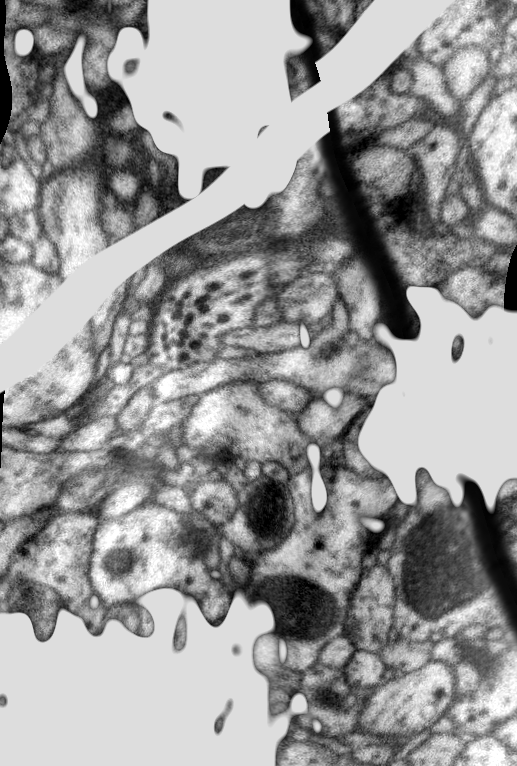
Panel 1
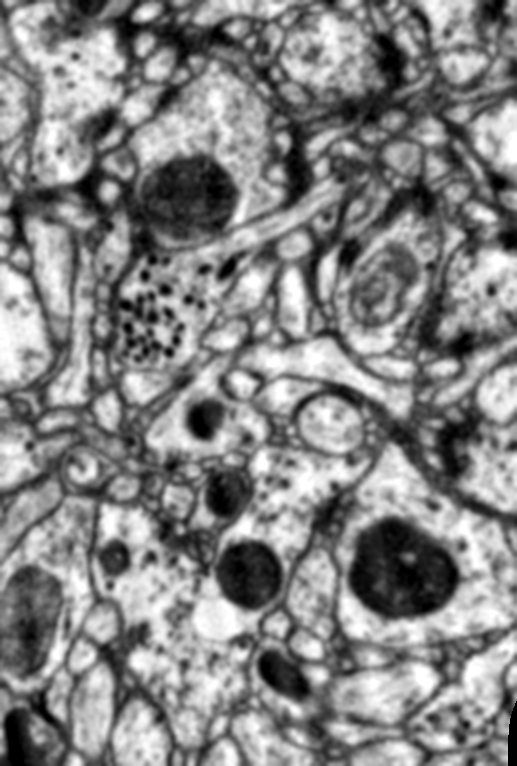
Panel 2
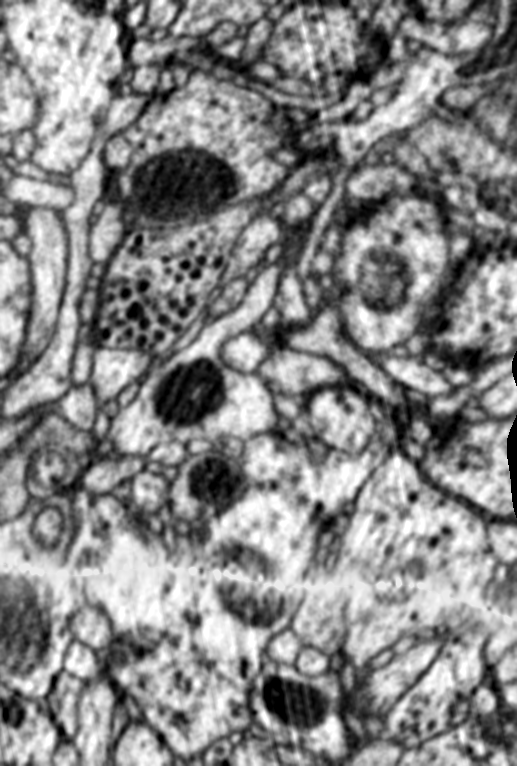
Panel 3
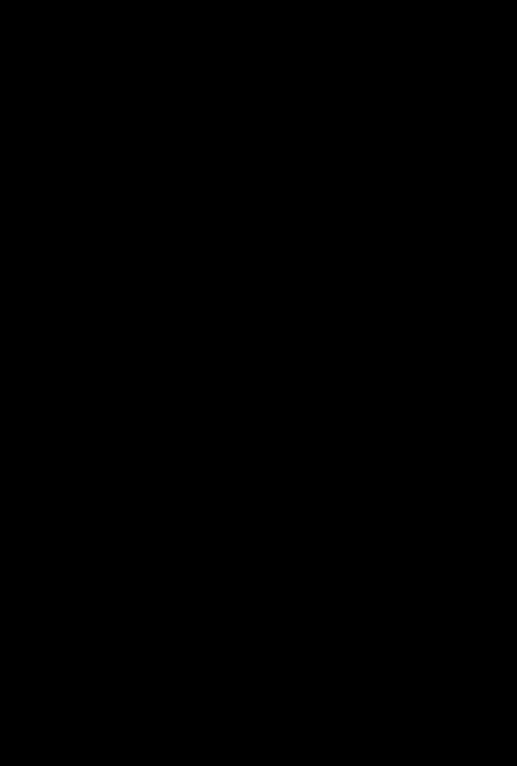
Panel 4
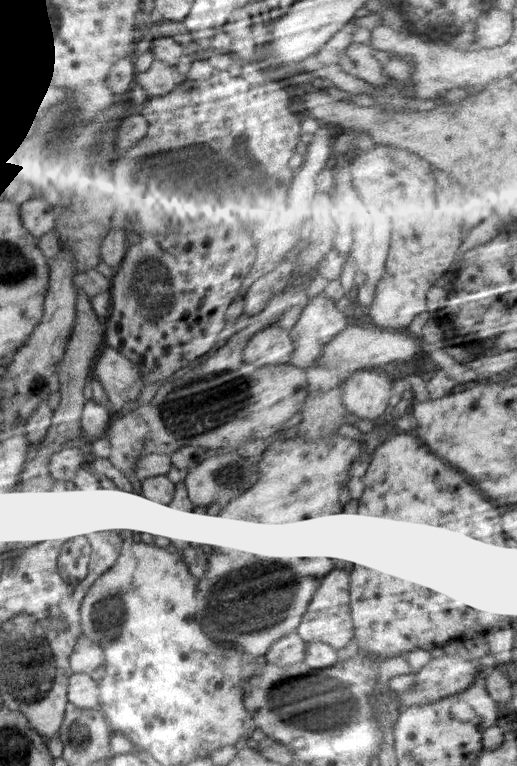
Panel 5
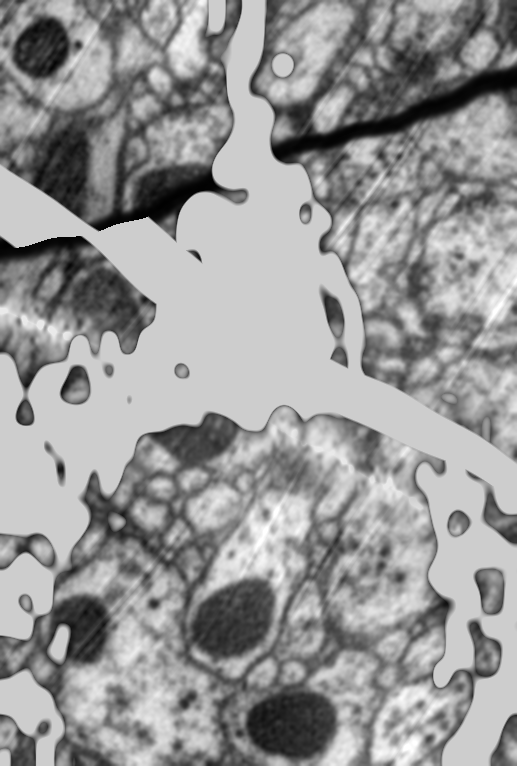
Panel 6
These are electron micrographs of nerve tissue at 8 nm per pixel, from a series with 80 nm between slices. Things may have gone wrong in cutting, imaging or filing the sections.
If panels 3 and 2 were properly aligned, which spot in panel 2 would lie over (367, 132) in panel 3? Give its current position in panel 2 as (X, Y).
(371, 152)

